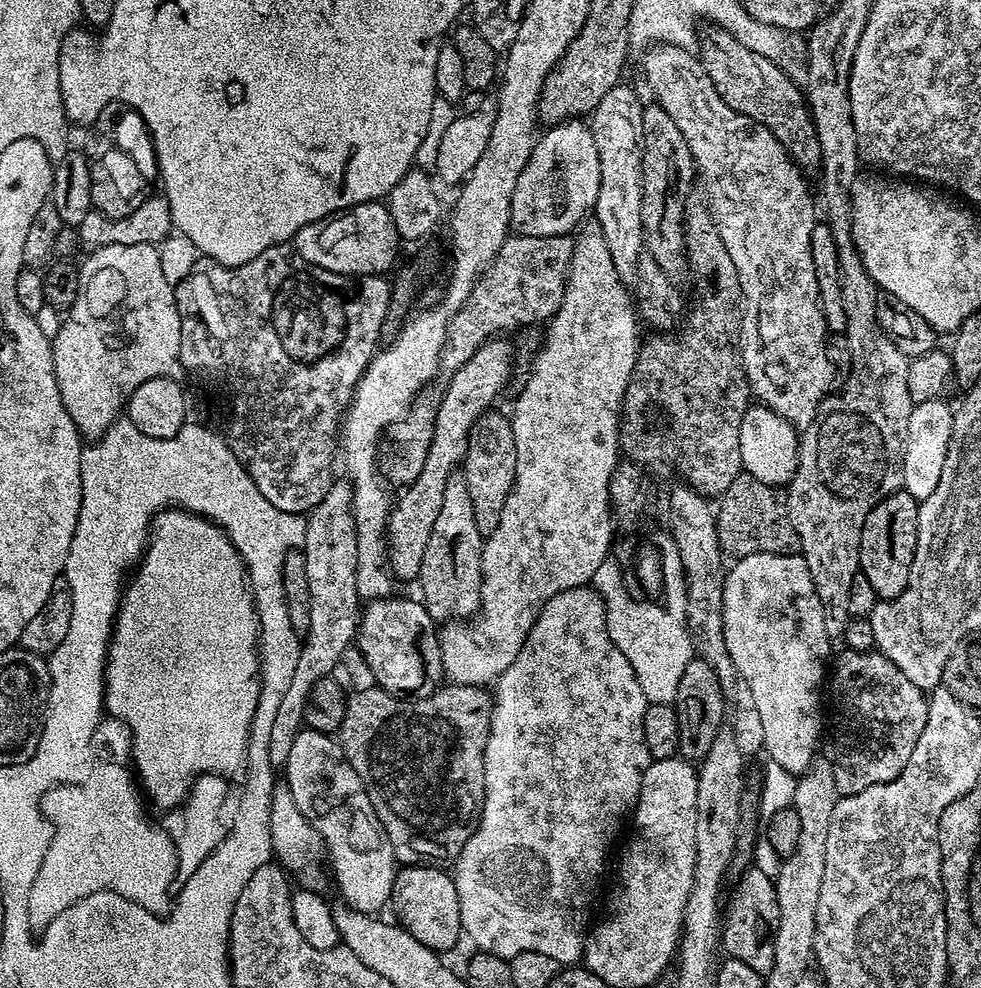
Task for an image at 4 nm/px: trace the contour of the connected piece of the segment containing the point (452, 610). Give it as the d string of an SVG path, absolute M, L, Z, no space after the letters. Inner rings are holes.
M453 474L446 482L446 491L442 493L442 506L438 510L438 518L434 518L434 530L430 530L430 538L426 541L426 551L422 553L422 566L418 577L419 595L430 618L437 622L464 622L480 611L480 595L482 594L482 554L485 537L474 522L474 508L470 506L470 490L466 490L463 475Z

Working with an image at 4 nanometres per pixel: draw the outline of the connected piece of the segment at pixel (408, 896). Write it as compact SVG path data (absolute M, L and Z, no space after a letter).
M426 864L401 867L394 878L390 901L390 908L396 911L395 919L400 927L418 938L422 946L437 954L445 954L462 940L456 881L444 871L443 867Z

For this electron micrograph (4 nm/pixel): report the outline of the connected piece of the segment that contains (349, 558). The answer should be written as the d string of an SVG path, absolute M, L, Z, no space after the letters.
M344 478L333 481L326 497L312 508L306 518L307 528L302 551L306 558L306 579L310 591L310 626L301 645L297 669L278 706L277 717L270 730L269 755L274 768L282 768L294 738L305 725L305 706L310 690L320 680L327 679L349 644L355 641L359 629L361 599L357 590L357 528L354 526L353 492Z

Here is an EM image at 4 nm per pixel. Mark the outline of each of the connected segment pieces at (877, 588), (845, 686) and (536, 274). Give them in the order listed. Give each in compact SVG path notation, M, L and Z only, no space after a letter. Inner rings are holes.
M905 490L890 494L866 514L860 539L860 572L880 600L897 600L910 582L910 566L918 542L918 501Z
M879 650L870 652L841 651L841 656L834 660L836 673L831 673L830 688L836 701L832 708L836 711L836 756L832 760L834 770L834 786L840 796L858 794L875 784L885 784L898 774L910 762L910 754L914 754L914 746L918 746L918 738L922 734L922 726L926 726L928 713L928 696L925 689L914 686L900 670L884 657Z
M509 235L498 250L496 259L480 274L464 305L448 324L448 337L440 349L440 372L445 377L457 370L490 339L527 324L551 320L558 310L568 285L568 267L572 261L573 237Z

